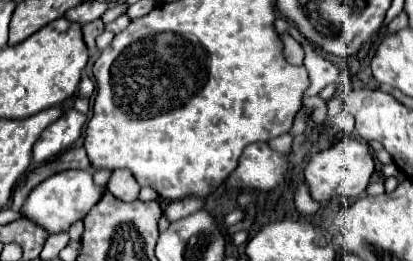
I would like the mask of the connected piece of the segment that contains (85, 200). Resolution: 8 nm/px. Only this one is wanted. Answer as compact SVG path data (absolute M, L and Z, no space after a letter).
M61 171L57 175L51 175L45 179L45 183L39 183L31 195L27 197L21 213L29 219L45 227L49 233L69 231L69 227L77 221L83 221L85 215L97 205L97 201L103 197L105 187L97 185L93 181L93 175L89 171Z

